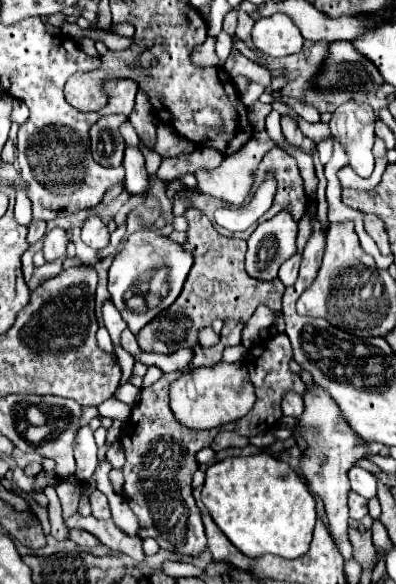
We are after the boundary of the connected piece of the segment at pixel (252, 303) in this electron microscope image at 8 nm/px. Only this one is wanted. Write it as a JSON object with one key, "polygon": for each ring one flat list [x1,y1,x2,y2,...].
{"polygon":[[193,205,187,207,183,217,189,223,187,229,187,241,181,245,185,251,189,251,195,259,191,273,187,277,187,285,183,287,177,301,167,307,159,319,153,319,143,327,137,335,139,347,149,353,175,353,181,347,195,347,197,335,203,327,211,327,215,319,221,319,223,323,243,323,247,321,253,311,263,303,271,311,281,311,281,295,285,291,285,285,281,279,273,281,259,281,247,275,245,271,245,241,243,239,231,239,223,237,215,231,207,215,197,211]]}

